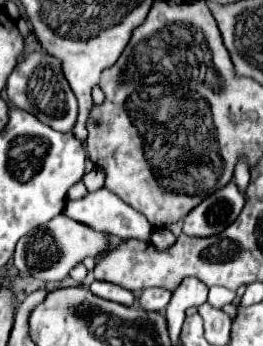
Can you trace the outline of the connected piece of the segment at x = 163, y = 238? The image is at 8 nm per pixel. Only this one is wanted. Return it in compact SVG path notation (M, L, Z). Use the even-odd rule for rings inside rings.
M163 229L163 231L153 231L153 237L151 237L151 243L157 247L157 249L167 249L167 247L171 247L173 243L177 241L177 237L171 233L171 231L167 231L167 229Z

